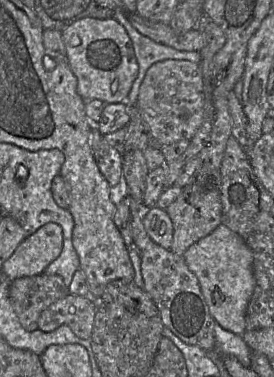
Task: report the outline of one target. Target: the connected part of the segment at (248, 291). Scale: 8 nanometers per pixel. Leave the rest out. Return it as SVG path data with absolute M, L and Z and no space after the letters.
M224 224L190 246L183 255L188 268L199 280L201 292L214 320L225 330L242 336L246 311L255 289L253 253L243 238Z

